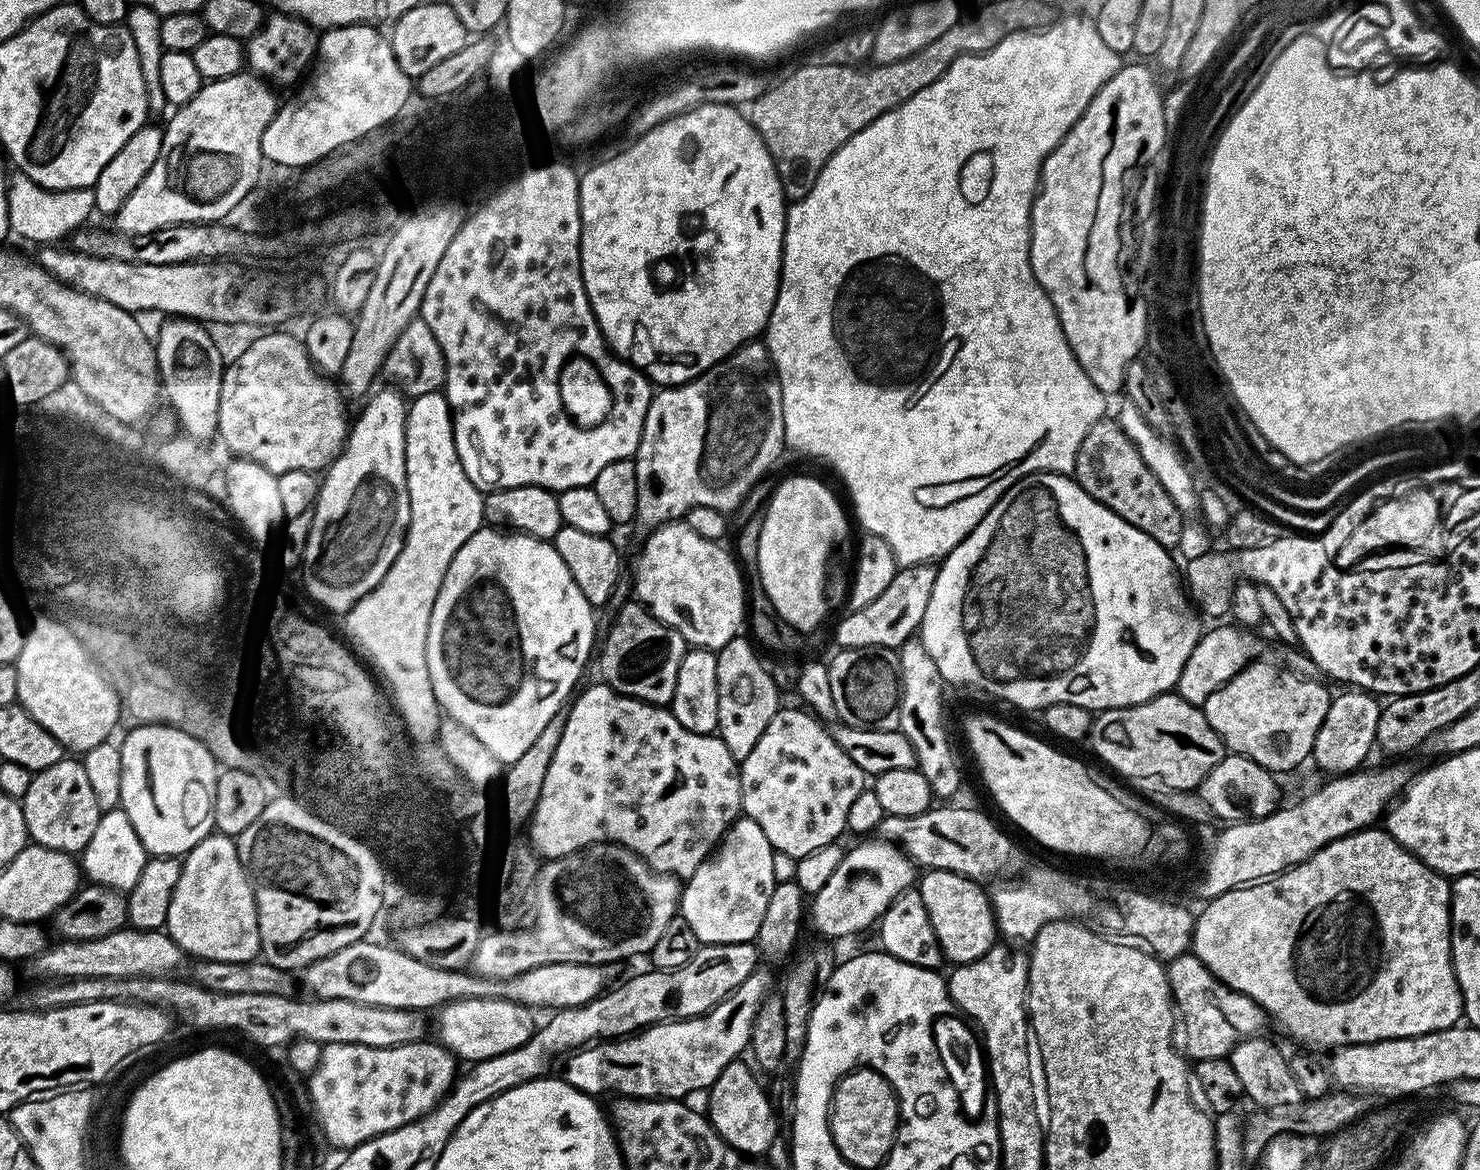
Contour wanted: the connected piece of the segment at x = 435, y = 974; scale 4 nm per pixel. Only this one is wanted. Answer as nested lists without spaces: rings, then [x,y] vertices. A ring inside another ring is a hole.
[[[365,938],[350,946],[342,946],[342,950],[303,969],[304,984],[312,991],[309,993],[322,1000],[342,998],[350,1002],[362,1002],[366,1006],[405,1008],[419,1012],[429,1010],[428,1008],[436,1010],[452,1000],[466,998],[502,998],[526,1004],[533,1010],[555,1010],[582,1006],[600,995],[617,979],[618,968],[615,963],[570,965],[568,962],[558,962],[499,980],[459,968],[430,966],[426,962],[418,962],[418,958],[410,958],[410,954],[406,954],[398,946],[392,945],[391,948],[388,944],[371,944],[370,941],[371,939]]]

